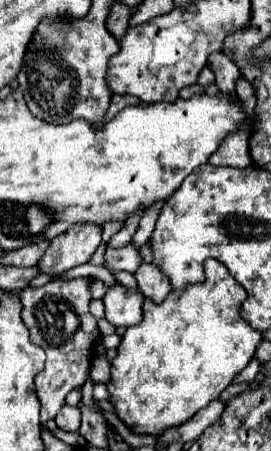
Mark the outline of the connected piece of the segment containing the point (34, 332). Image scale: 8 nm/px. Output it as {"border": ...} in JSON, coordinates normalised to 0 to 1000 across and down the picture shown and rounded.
{"border":[[[240,619],[188,623],[159,636],[100,636],[70,650],[85,667],[85,712],[107,729],[114,756],[173,783],[166,818],[129,836],[129,863],[151,885],[151,938],[203,929],[240,898],[240,876],[284,858],[306,858],[343,787],[343,756],[365,752],[358,707],[328,694],[328,627],[336,619]]]}

